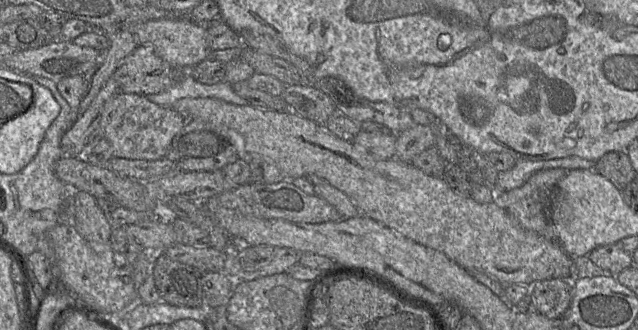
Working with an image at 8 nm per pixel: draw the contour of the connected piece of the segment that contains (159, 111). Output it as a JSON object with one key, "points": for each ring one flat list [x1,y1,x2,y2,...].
{"points":[[117,93,103,106,100,125,112,146,112,155,131,160,164,158,174,136,186,123,185,117,172,108,159,106,145,95]]}

